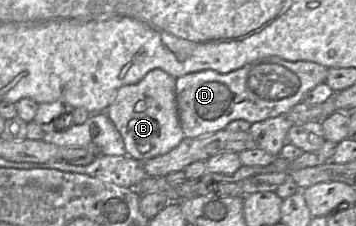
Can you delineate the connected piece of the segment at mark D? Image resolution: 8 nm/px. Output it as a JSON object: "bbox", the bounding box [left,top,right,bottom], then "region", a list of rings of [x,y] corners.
{"bbox":[176,57,327,136],"region":[[[265,57],[227,74],[203,70],[176,78],[176,101],[184,136],[208,135],[235,120],[252,124],[287,114],[310,90],[324,83],[327,73],[327,67],[315,62]]]}

